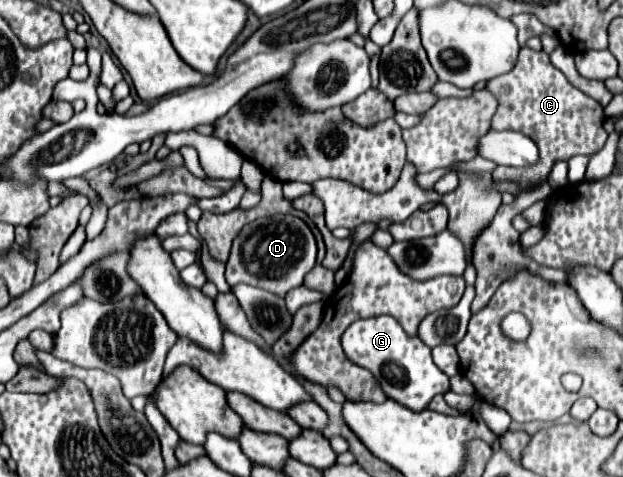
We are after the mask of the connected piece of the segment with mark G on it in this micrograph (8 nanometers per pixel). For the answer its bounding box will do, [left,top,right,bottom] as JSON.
[342,316,450,410]

